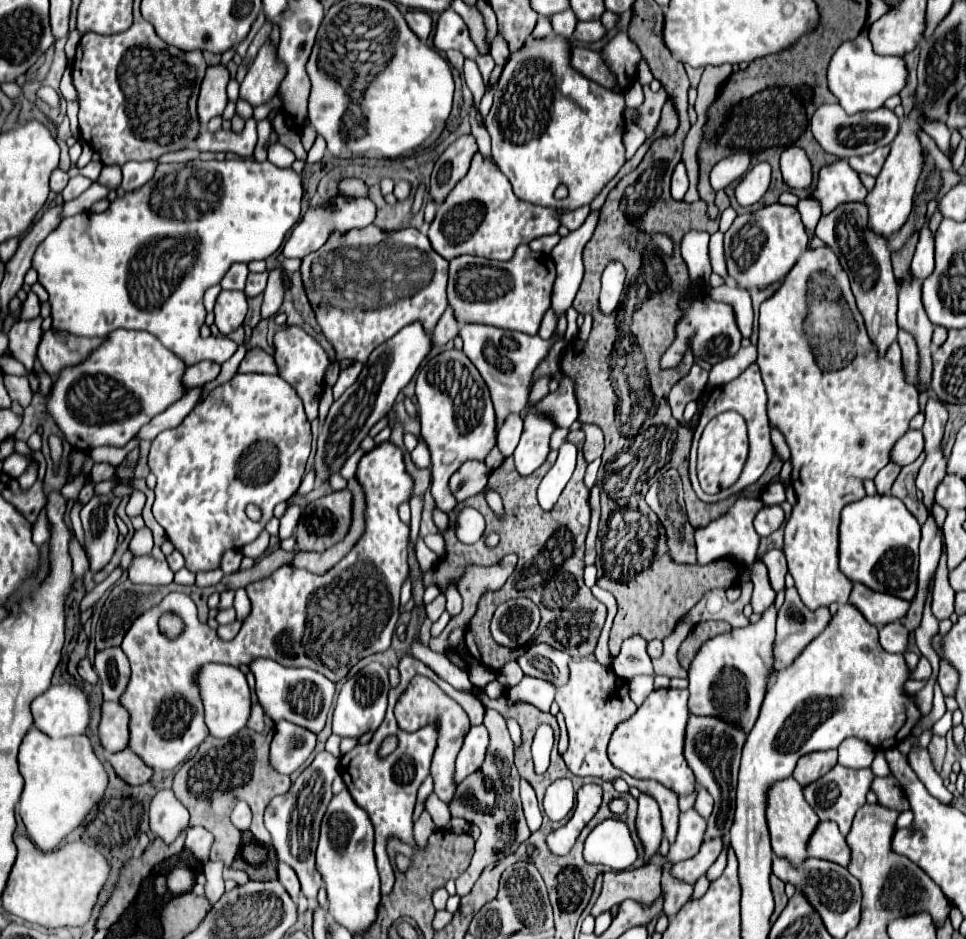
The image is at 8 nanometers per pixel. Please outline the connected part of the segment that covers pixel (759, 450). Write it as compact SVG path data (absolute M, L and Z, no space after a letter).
M757 363L749 365L737 379L733 379L731 383L723 385L717 389L717 393L711 393L703 413L701 413L701 421L697 425L697 431L695 431L695 437L693 437L693 445L691 445L691 459L695 461L695 453L697 453L697 441L701 437L701 431L703 427L713 419L717 417L719 413L723 411L737 411L739 415L743 415L745 423L747 423L747 435L749 435L749 455L747 455L747 461L745 461L745 467L743 467L743 473L741 477L737 479L737 483L733 483L729 489L723 489L721 493L717 495L707 495L705 497L705 503L713 503L713 501L719 501L719 499L725 499L729 495L737 495L741 493L747 485L755 483L763 471L767 469L767 465L771 463L771 457L774 455L773 443L769 439L769 417L767 417L767 393L765 393L765 385L763 385L763 379L761 379L761 373L759 373L759 367Z

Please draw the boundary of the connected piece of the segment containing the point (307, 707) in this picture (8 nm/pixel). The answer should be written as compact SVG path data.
M255 659L249 667L257 679L255 691L257 691L259 703L263 705L265 713L273 721L287 719L313 733L319 733L325 727L325 719L331 709L333 693L335 693L335 685L327 677L323 677L321 673L315 673L311 669L283 667L273 659Z

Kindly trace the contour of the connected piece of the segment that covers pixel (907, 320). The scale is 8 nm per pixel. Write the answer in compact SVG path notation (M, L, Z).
M911 275L913 281L903 283L899 287L899 329L905 329L911 333L917 341L919 347L919 383L927 391L931 387L931 333L933 333L933 323L929 321L923 303L921 303L921 281Z

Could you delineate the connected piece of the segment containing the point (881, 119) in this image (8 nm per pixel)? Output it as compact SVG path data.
M825 103L815 111L815 115L811 119L811 133L817 139L817 143L827 153L837 155L837 157L847 157L847 159L853 157L853 155L867 155L867 153L873 153L879 147L891 145L897 131L899 131L899 119L887 107L849 115L839 105Z

